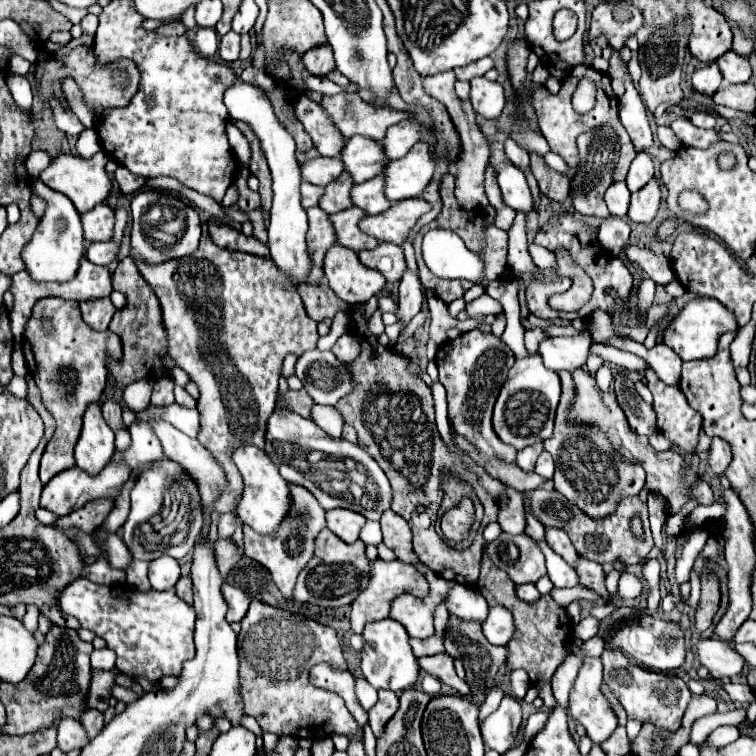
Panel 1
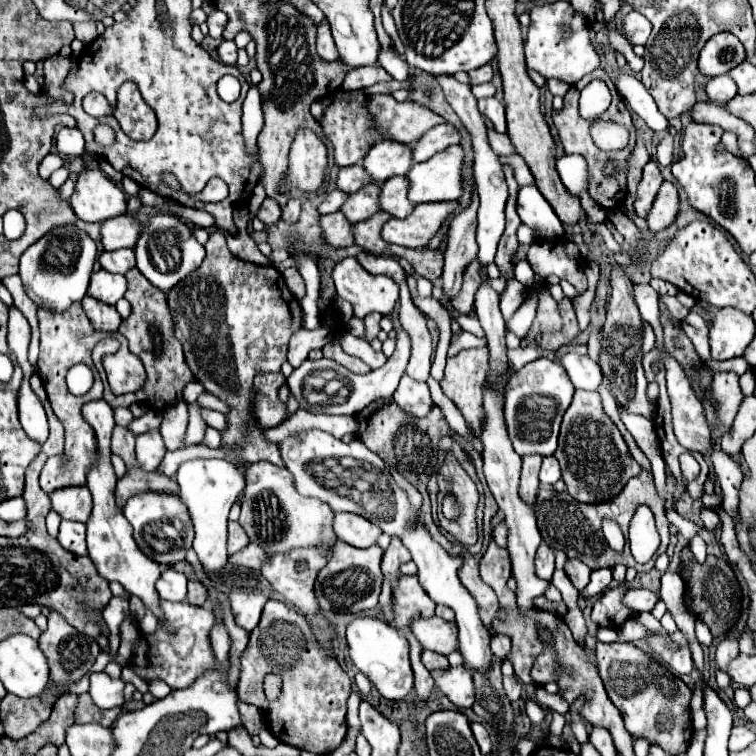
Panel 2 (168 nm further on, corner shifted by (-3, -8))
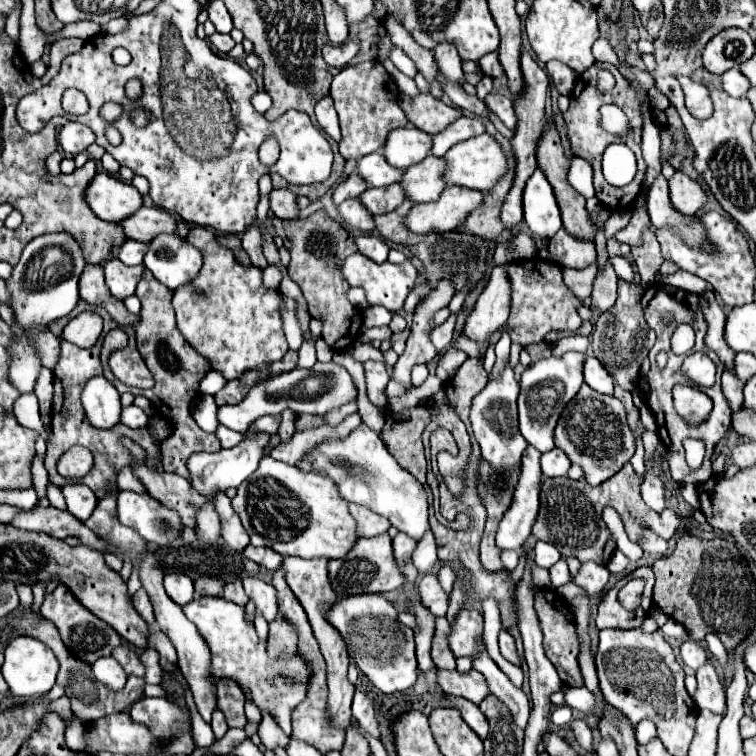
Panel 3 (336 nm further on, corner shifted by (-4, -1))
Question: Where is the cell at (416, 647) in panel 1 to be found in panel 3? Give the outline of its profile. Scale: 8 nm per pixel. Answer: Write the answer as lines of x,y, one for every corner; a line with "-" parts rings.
436,620
434,640
432,640
432,660
440,670
454,670
456,658
452,650
448,650
448,622

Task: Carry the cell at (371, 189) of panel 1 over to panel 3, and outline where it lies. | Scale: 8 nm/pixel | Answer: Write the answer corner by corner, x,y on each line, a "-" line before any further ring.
428,156
422,162
410,166
402,178
402,186
406,190
406,198
412,202
432,202
440,198
444,188
446,160
438,156

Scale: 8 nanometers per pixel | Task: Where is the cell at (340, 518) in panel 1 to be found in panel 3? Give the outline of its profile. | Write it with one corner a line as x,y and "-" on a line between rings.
350,504
350,514
358,522
358,534
360,536
378,536
378,534
388,532
388,528
392,526
384,516
374,514
368,506

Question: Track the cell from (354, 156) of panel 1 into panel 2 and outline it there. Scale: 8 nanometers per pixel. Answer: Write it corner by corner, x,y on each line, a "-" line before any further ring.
377,141
367,151
363,169
369,173
369,177
373,177
377,185
381,185
395,175
405,175
411,163
413,159
409,145
401,145
397,141

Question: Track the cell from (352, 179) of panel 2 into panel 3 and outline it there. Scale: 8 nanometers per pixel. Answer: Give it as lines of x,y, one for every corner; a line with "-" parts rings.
372,152
358,160
356,174
360,174
368,182
368,186
390,186
394,182
400,182
404,170
388,166
386,158
380,152

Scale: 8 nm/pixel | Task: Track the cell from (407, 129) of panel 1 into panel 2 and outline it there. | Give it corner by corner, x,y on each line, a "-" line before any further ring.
443,123
443,125
437,125
435,129
429,129
419,141
415,141
415,145
411,147
413,151
413,161
419,163
419,161
427,161
429,157
433,157
437,151
443,151
447,149
449,145
455,145
459,143
459,133
453,125
449,123

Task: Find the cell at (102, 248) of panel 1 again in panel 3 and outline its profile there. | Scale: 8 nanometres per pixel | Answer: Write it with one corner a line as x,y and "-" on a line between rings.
126,240
120,250
118,250
118,258
128,264
128,266
136,266
142,264
144,254
146,254
146,244
144,242
136,242
136,240

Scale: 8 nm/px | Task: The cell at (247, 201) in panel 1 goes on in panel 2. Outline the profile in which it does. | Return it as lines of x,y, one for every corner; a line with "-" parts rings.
267,197
257,211
257,219
261,219
265,225
275,225
281,219
281,207
277,205
277,201

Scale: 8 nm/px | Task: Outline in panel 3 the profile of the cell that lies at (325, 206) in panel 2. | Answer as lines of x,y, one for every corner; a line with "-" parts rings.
350,174
350,176
348,176
344,182
340,182
338,188
334,190
334,202
340,204
340,202
344,202
344,200
348,200
348,198
356,198
356,196
360,196
366,188
368,188
368,184
366,184
358,174

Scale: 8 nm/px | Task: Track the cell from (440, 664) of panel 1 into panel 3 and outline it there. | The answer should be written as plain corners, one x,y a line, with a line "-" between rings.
438,670
438,684
446,694
462,696
474,704
480,704
490,694
486,678
476,670
470,670
468,674
460,674
456,670

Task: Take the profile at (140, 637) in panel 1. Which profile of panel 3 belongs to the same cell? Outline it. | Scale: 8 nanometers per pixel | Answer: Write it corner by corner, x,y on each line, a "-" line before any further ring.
194,598
188,606
182,608
186,618
196,624
202,638
208,642
212,652
212,672
222,678
234,678
244,694
260,708
268,712
276,724
290,736
292,734
292,710
306,698
310,670
304,658
296,652
292,658
272,660
266,652
266,640
260,640
254,624
246,618
246,608
234,604
226,598

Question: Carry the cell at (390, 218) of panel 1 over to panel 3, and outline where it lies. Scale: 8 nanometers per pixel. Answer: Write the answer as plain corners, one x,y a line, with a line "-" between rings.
448,186
436,202
416,204
406,216
406,226
416,234
448,232
462,226
470,212
484,202
484,192

